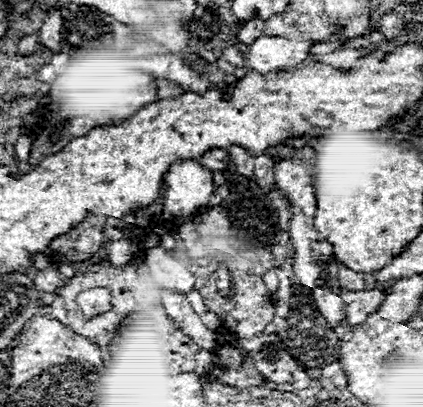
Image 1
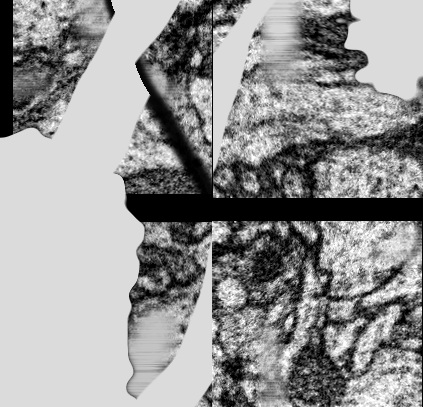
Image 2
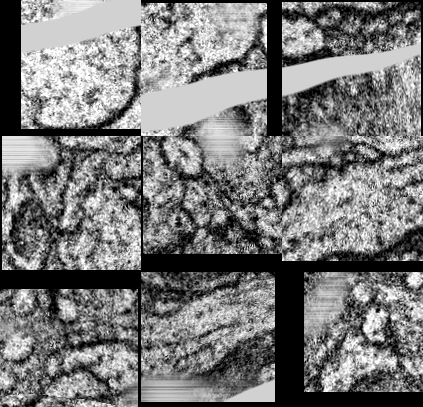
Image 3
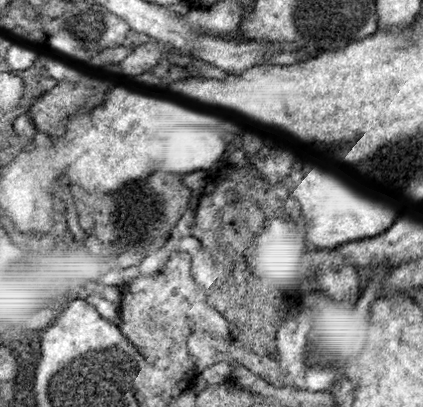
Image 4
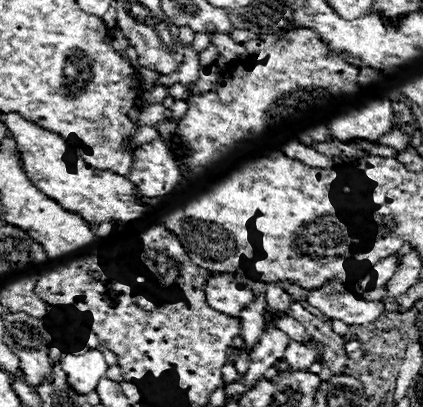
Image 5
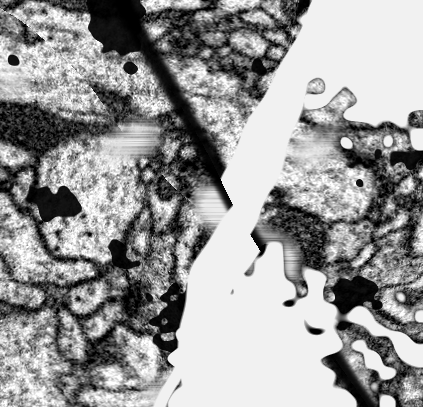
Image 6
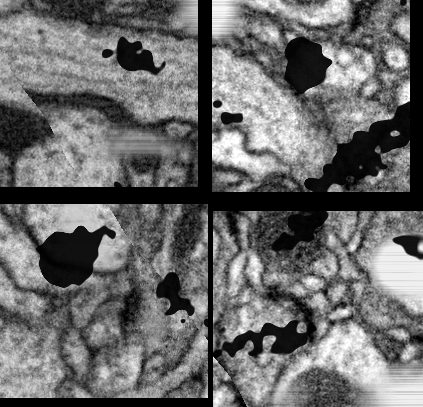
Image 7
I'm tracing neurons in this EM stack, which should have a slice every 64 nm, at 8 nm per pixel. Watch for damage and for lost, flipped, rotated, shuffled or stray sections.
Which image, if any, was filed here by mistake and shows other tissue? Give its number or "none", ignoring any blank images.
5

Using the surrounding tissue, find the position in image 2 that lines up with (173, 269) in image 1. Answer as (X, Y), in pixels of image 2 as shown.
(204, 87)

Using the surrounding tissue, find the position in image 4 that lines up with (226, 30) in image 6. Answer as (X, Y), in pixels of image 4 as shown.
(158, 51)

